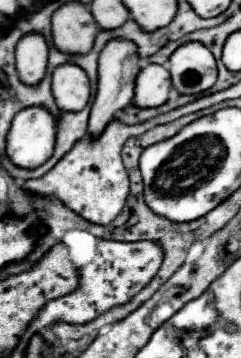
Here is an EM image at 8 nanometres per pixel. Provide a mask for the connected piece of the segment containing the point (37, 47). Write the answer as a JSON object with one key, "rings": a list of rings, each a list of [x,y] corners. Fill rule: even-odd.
{"rings":[[[29,32],[17,44],[17,72],[25,84],[37,84],[47,70],[49,48],[43,34]]]}

